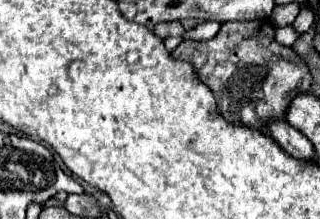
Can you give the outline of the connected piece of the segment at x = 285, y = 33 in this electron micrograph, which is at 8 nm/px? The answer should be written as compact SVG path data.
M292 25L276 29L276 41L282 43L282 45L292 45L298 37L300 37L300 35L298 35L298 31L296 31Z

